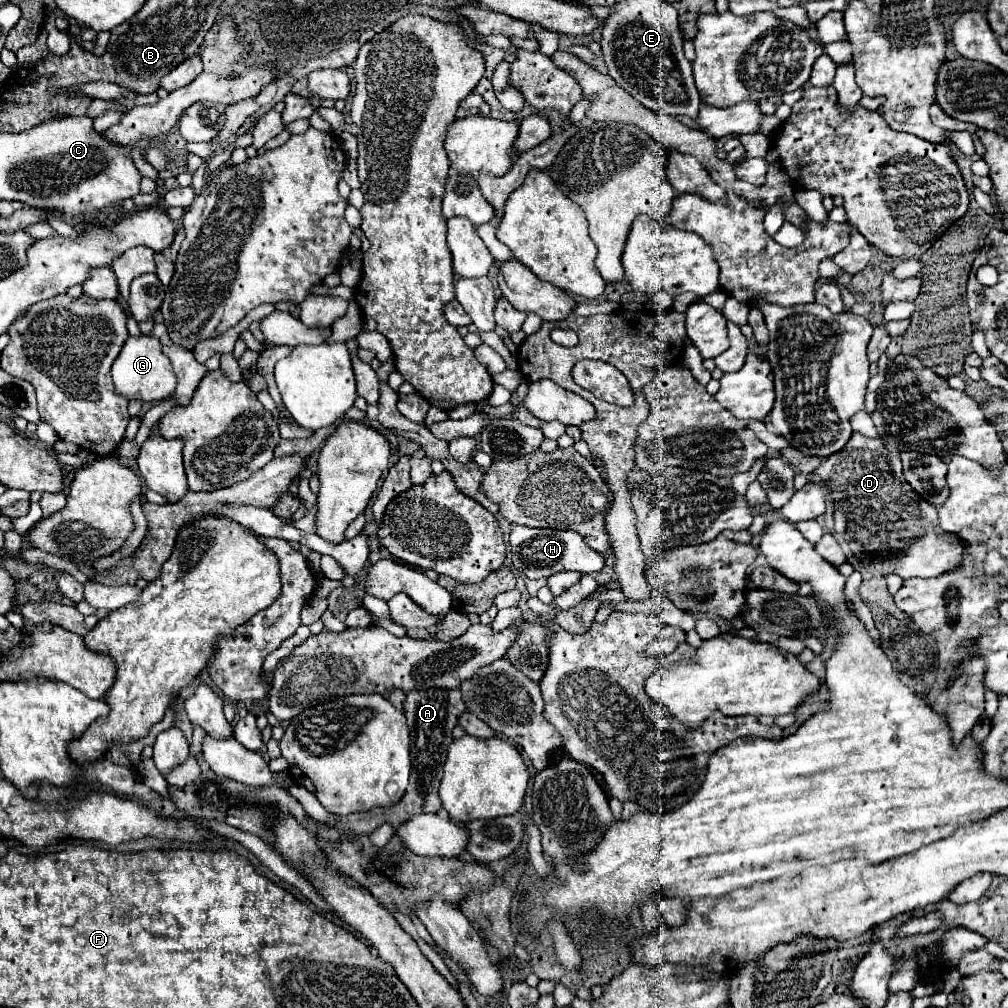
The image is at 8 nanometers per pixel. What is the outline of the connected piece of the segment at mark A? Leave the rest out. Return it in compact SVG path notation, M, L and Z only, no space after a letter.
M451 689L451 691L411 691L411 693L407 693L407 699L405 699L403 705L405 705L407 725L409 725L409 731L411 731L411 761L413 761L407 791L401 797L401 801L391 805L391 807L375 807L375 809L369 809L365 813L351 813L351 815L345 815L345 817L339 817L341 829L351 829L357 835L371 833L383 823L397 827L417 813L437 813L437 809L441 807L441 799L437 795L439 779L443 775L443 763L445 763L445 757L447 757L447 747L453 741L451 731L457 725L459 715L465 711L461 691L459 689Z

